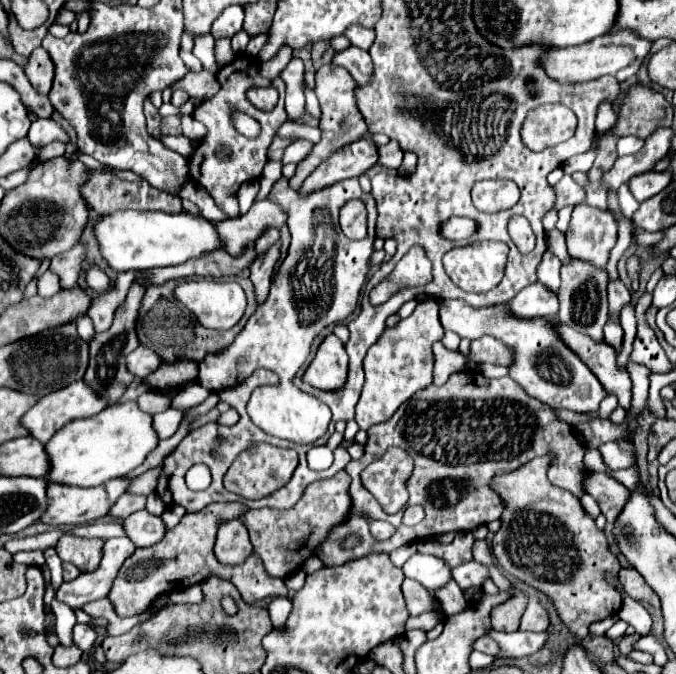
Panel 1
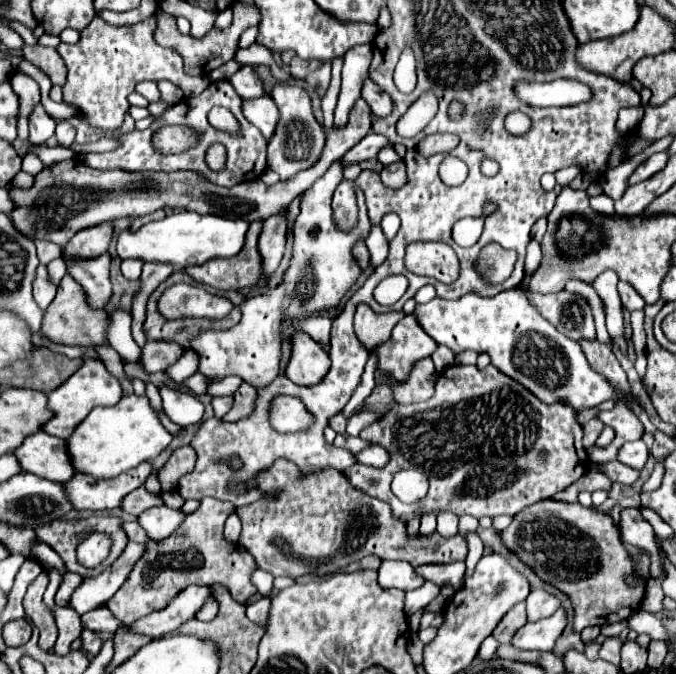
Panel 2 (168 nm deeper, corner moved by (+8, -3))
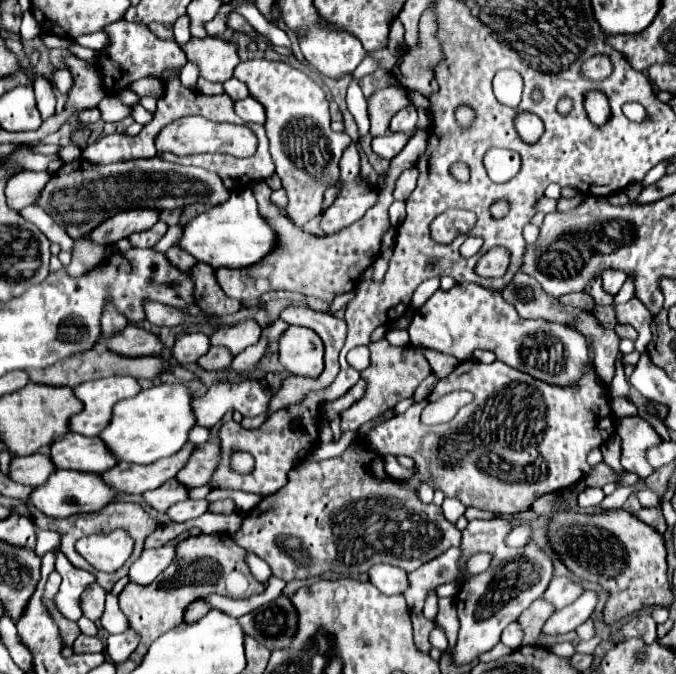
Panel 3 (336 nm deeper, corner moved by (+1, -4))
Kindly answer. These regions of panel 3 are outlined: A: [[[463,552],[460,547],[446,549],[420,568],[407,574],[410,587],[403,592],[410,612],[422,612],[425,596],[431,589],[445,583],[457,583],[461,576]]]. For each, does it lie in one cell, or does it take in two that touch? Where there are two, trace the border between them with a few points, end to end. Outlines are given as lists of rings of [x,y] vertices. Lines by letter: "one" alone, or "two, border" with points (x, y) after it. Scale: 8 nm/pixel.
A: one

